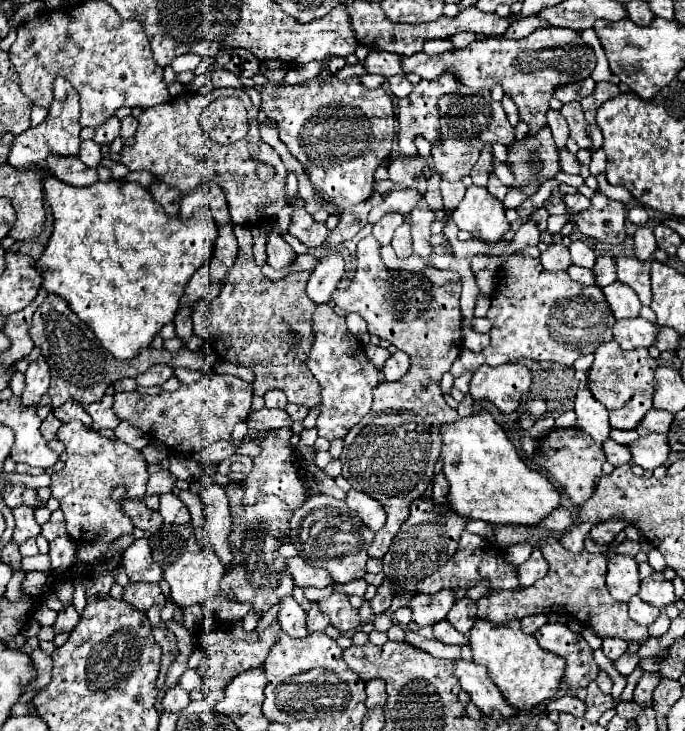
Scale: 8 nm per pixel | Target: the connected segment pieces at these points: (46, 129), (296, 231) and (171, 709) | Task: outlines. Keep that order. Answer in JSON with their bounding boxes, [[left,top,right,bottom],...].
[[9,77,81,179],[287,207,329,247],[163,685,191,713]]

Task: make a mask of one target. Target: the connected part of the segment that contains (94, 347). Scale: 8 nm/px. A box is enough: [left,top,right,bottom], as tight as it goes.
[31,295,207,409]

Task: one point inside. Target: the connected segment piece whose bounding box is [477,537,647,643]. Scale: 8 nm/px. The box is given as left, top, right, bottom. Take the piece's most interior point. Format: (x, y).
(575, 584)

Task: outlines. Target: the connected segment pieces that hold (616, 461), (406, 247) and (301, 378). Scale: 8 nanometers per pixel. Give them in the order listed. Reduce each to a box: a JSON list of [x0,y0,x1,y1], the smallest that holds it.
[[603,439,631,467],[393,221,413,259],[207,227,321,407]]

